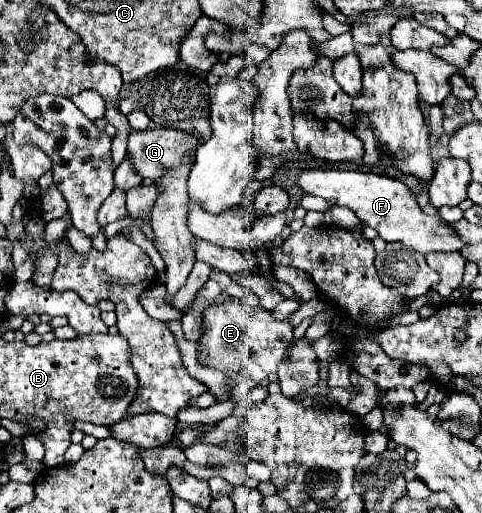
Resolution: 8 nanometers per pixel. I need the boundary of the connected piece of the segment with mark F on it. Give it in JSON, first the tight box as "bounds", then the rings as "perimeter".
{"bounds":[299,170,465,254],"perimeter":[[[299,170],[299,186],[325,200],[337,200],[357,214],[361,222],[375,228],[385,242],[403,242],[405,246],[429,254],[429,252],[459,252],[465,244],[449,222],[441,216],[431,216],[421,210],[413,192],[399,180],[387,174],[359,172],[359,170]]]}

